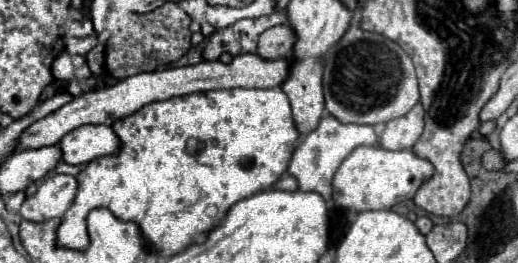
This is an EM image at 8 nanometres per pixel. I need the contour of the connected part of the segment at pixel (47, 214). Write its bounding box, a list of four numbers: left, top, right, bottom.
[21,175,77,223]

